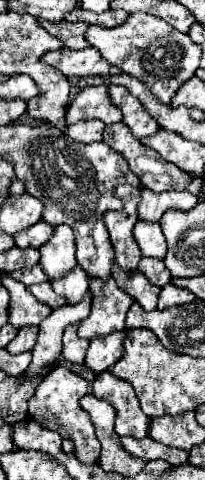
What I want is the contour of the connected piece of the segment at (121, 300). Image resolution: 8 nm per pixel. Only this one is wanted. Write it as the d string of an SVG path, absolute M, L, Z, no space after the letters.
M89 275L89 289L93 295L93 309L91 315L79 323L79 337L95 339L113 331L125 331L125 315L133 299L117 287L113 277L103 281Z

